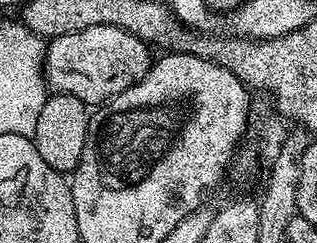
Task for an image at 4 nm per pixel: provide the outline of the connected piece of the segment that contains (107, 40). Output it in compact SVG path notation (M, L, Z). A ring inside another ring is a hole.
M94 25L90 29L78 29L78 33L66 33L47 44L44 77L53 92L73 95L89 105L103 105L146 77L154 62L151 53L149 44L126 29Z

